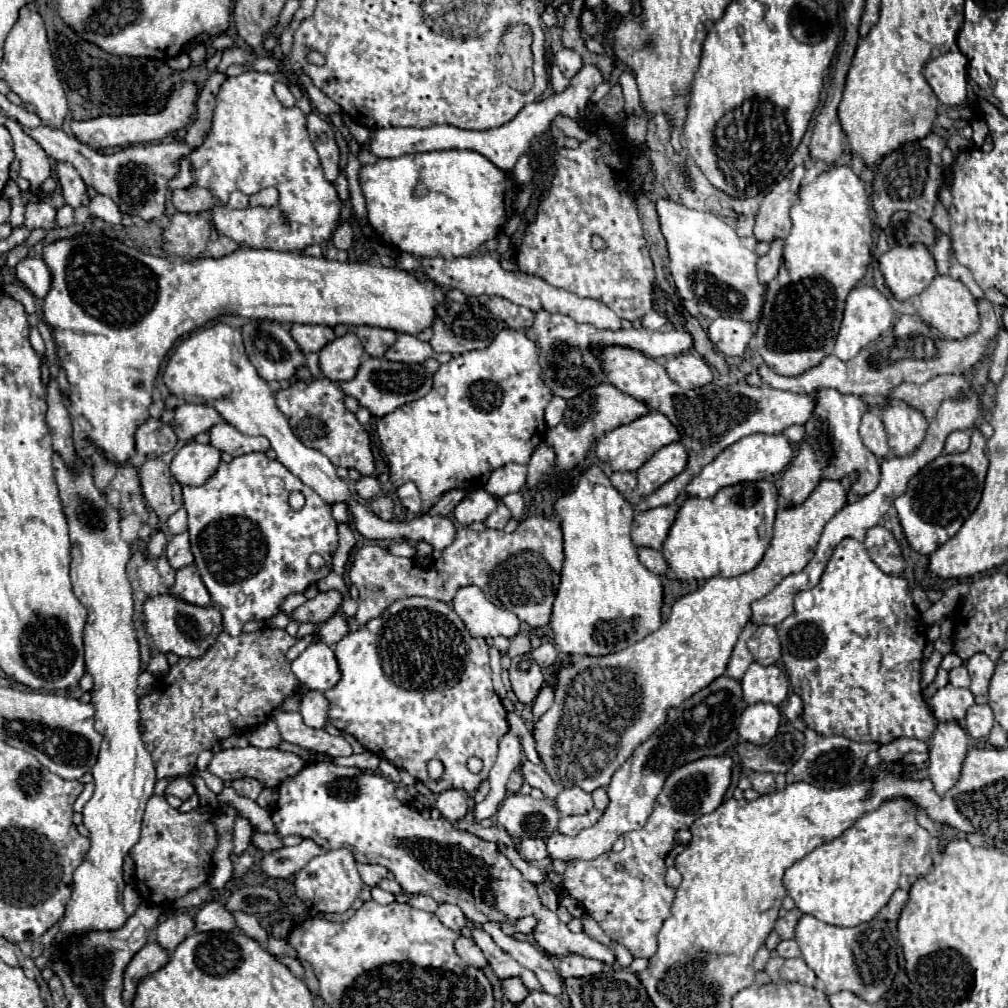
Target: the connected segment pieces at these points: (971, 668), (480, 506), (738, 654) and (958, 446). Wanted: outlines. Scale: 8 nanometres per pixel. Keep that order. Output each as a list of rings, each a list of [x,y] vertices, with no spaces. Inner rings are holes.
[[[982,652],[974,654],[974,656],[966,662],[966,668],[968,668],[970,678],[972,678],[970,692],[972,692],[974,696],[986,696],[986,694],[988,694],[988,684],[990,684],[990,678],[992,678],[992,674],[994,674],[994,666],[996,666],[996,664],[994,664],[986,654],[982,654]]]
[[[476,490],[470,492],[456,508],[454,508],[454,518],[464,524],[470,526],[472,522],[484,522],[498,506],[498,500],[488,494],[486,490]]]
[[[748,622],[748,624],[744,626],[744,630],[742,630],[742,634],[740,634],[740,638],[738,638],[738,644],[734,646],[734,652],[732,652],[732,658],[730,658],[730,662],[728,662],[728,668],[726,668],[726,674],[728,674],[730,678],[740,680],[740,678],[744,676],[744,672],[748,670],[750,662],[754,660],[752,654],[748,652],[748,648],[746,648],[746,642],[748,642],[750,636],[754,634],[754,630],[756,630],[756,624],[752,624],[752,622]]]
[[[952,432],[948,438],[946,438],[946,446],[944,446],[944,452],[946,454],[954,454],[954,452],[966,452],[970,446],[970,434],[968,432]]]

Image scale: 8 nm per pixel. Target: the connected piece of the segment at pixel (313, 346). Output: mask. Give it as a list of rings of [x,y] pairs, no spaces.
[[[294,324],[290,334],[300,346],[302,354],[320,352],[328,342],[332,342],[332,338],[336,338],[330,326],[308,326],[308,324]]]

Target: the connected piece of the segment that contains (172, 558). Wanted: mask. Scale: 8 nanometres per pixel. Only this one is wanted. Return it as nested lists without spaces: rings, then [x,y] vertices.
[[[178,534],[174,536],[168,546],[166,546],[166,558],[170,562],[172,568],[184,568],[184,566],[190,566],[194,562],[194,556],[192,556],[192,550],[190,550],[190,542],[188,542],[188,534]]]

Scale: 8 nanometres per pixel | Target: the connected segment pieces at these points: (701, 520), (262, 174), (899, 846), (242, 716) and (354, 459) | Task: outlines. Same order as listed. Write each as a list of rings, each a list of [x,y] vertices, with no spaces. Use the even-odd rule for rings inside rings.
[[[768,480],[742,482],[718,490],[714,498],[686,498],[662,546],[668,566],[680,580],[708,580],[712,576],[740,576],[764,556],[778,508],[776,486]]]
[[[242,72],[240,76],[226,78],[224,84],[220,86],[218,98],[216,98],[216,108],[214,108],[214,118],[212,118],[212,128],[210,134],[204,138],[202,146],[194,148],[186,158],[190,160],[192,166],[192,176],[194,184],[192,188],[206,188],[212,192],[212,196],[220,200],[220,206],[214,206],[210,212],[210,220],[218,234],[232,238],[236,244],[242,244],[246,248],[268,248],[268,250],[304,250],[306,246],[312,244],[324,244],[332,238],[332,232],[338,226],[340,220],[340,198],[332,186],[322,174],[322,166],[318,160],[318,154],[308,138],[306,132],[306,116],[298,106],[286,108],[280,104],[276,98],[272,84],[274,82],[284,82],[294,98],[302,96],[302,88],[294,82],[290,82],[282,72],[268,74],[268,72]],[[276,186],[280,192],[278,206],[274,208],[246,208],[246,210],[230,210],[226,206],[230,192],[240,190],[242,194],[256,194],[262,188]]]
[[[892,798],[878,806],[878,810],[862,814],[848,830],[844,830],[832,842],[826,842],[812,850],[808,856],[790,866],[784,874],[784,886],[794,898],[796,908],[802,914],[810,914],[826,924],[834,926],[858,926],[876,918],[882,906],[888,904],[896,888],[908,890],[912,882],[928,874],[938,856],[940,842],[936,836],[930,836],[926,828],[916,822],[916,808],[906,798]]]
[[[264,628],[250,634],[230,636],[222,632],[214,646],[208,648],[208,652],[200,658],[180,658],[176,666],[170,668],[162,684],[156,686],[150,694],[140,698],[140,724],[144,726],[142,740],[146,744],[146,750],[152,754],[154,766],[156,766],[156,778],[172,778],[172,776],[184,776],[190,774],[196,766],[196,758],[202,750],[210,750],[220,740],[242,734],[243,728],[251,728],[262,724],[270,712],[274,712],[284,698],[292,696],[300,682],[290,670],[290,662],[286,660],[286,650],[296,644],[296,638],[288,636],[286,630],[278,628]]]
[[[328,378],[310,380],[306,384],[304,384],[304,380],[296,380],[294,384],[290,384],[290,388],[276,392],[276,406],[288,418],[288,424],[290,424],[292,432],[296,434],[296,438],[304,446],[316,448],[324,456],[328,456],[328,460],[336,468],[340,468],[340,466],[342,468],[354,468],[362,476],[370,476],[374,472],[374,456],[372,456],[372,450],[370,450],[370,438],[368,438],[366,430],[362,428],[362,424],[356,420],[356,416],[344,406],[344,392],[334,382],[330,382]]]

